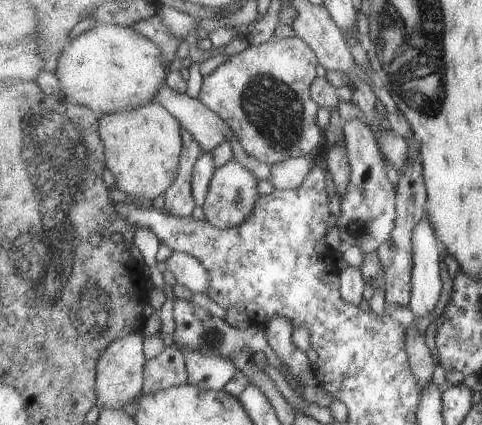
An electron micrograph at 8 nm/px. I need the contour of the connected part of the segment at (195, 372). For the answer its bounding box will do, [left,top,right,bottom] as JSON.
[184,352,236,391]

